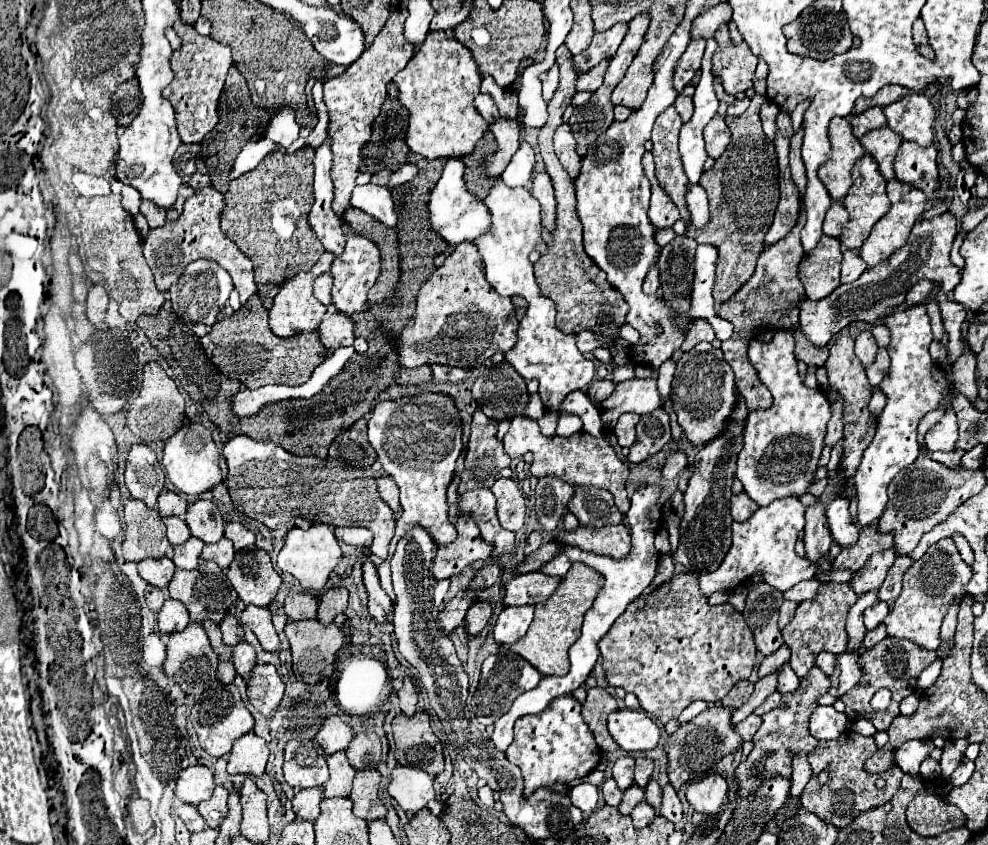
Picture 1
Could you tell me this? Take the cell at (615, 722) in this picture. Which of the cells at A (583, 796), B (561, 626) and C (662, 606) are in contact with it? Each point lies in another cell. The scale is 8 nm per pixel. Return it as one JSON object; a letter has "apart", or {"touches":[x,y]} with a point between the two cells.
{"A":"apart","B":"apart","C":{"touches":[649,715]}}

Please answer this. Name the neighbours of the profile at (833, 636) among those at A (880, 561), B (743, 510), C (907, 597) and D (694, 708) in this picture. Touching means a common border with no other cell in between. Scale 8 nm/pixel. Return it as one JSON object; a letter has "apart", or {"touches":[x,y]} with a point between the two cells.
{"A":{"touches":[853,590]},"B":"apart","C":"apart","D":"apart"}

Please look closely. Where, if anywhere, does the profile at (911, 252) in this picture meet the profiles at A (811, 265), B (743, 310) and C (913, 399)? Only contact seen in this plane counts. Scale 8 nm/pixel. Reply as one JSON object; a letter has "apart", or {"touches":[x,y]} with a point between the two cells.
{"A":{"touches":[824,296]},"B":{"touches":[801,331]},"C":{"touches":[891,313]}}

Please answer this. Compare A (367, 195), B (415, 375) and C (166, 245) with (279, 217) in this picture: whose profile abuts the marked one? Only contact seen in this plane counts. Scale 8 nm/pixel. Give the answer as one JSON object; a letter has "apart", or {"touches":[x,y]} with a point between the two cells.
{"A":"apart","B":"apart","C":{"touches":[236,244]}}

